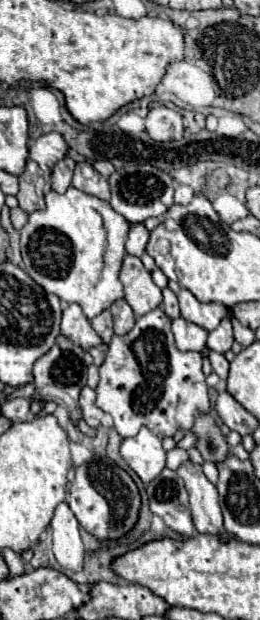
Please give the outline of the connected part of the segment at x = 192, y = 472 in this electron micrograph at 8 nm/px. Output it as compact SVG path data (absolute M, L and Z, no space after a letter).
M186 461L178 469L180 479L186 483L190 495L190 509L194 517L194 527L198 533L218 535L222 543L228 543L234 535L224 529L222 511L218 505L218 491L202 473L202 467Z

